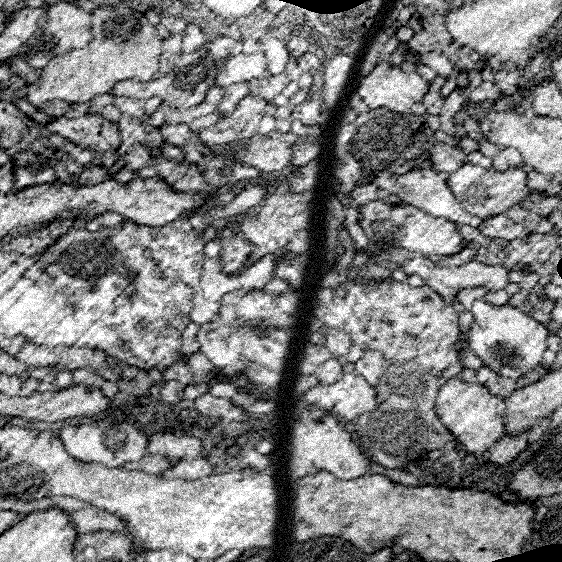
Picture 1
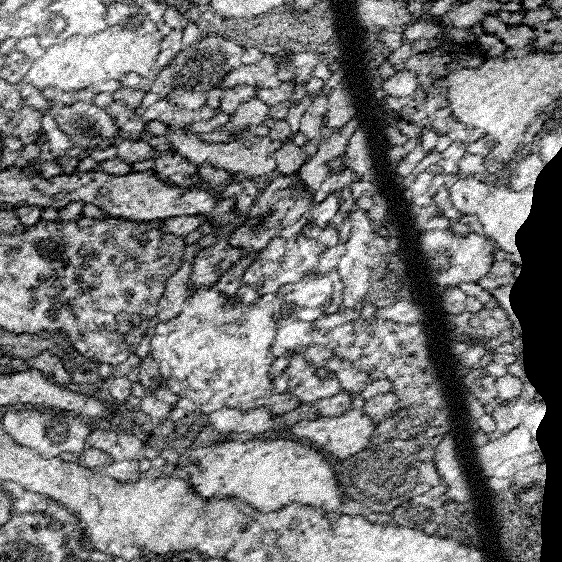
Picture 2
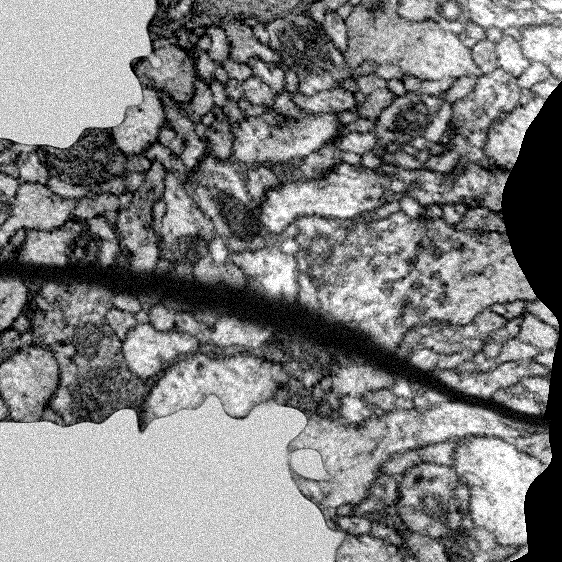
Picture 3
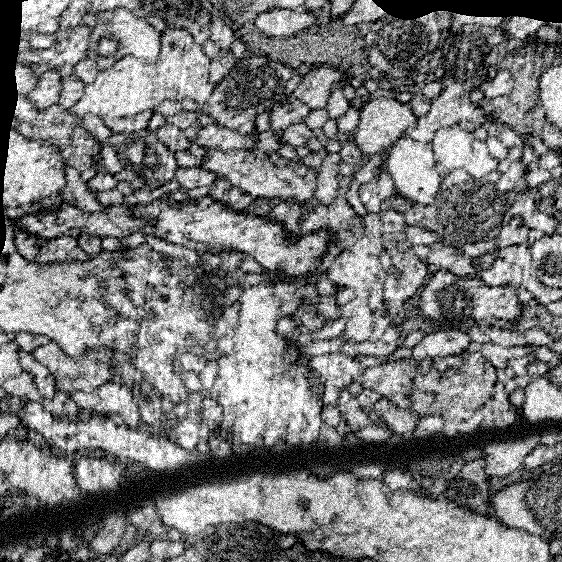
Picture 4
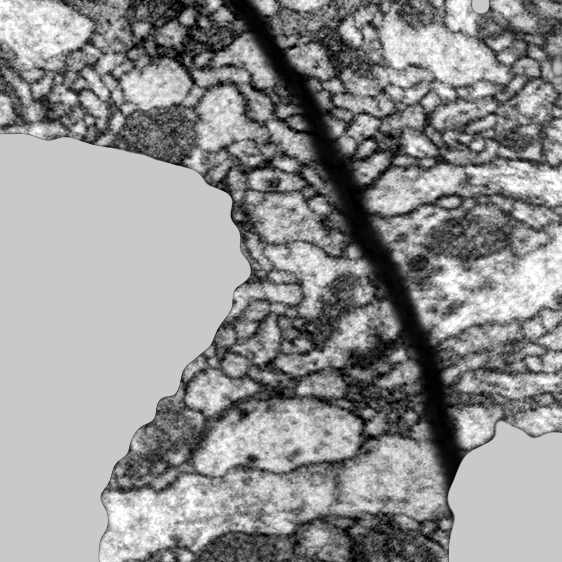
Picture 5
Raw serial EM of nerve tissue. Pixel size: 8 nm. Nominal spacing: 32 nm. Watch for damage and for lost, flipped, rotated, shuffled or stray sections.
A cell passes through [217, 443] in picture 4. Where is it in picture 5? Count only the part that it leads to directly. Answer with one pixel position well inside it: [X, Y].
[411, 371]

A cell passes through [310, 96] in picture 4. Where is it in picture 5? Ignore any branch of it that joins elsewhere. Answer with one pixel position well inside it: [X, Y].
[314, 60]

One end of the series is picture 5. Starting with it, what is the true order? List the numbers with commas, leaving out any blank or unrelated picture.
5, 1, 2, 3, 4

